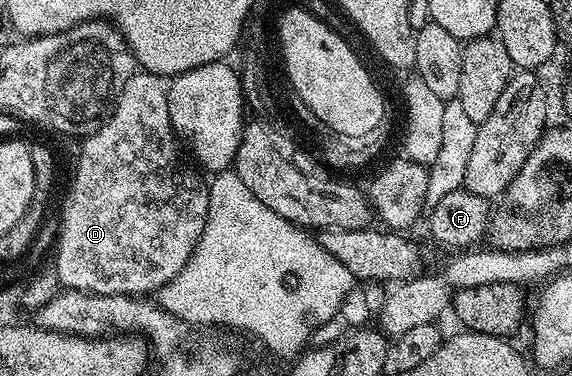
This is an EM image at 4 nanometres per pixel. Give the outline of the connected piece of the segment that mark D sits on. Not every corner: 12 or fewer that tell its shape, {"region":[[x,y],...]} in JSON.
{"region":[[164,77],[82,141],[53,269],[154,294],[205,230]]}

